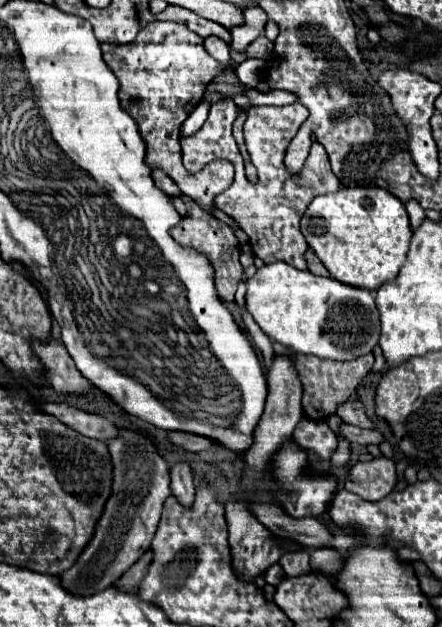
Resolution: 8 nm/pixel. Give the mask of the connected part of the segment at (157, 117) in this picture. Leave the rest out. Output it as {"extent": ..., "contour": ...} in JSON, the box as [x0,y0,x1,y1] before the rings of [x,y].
{"extent":[105,22,233,214],"contour":[[[173,22],[149,24],[131,44],[105,52],[105,60],[121,82],[121,106],[135,118],[147,144],[147,164],[151,168],[163,168],[181,192],[193,198],[205,212],[213,214],[215,196],[233,184],[233,166],[225,160],[217,160],[209,164],[207,172],[187,172],[181,164],[179,130],[193,108],[203,100],[211,80],[225,72],[225,66],[207,54],[203,38],[193,34],[187,26]]]}

